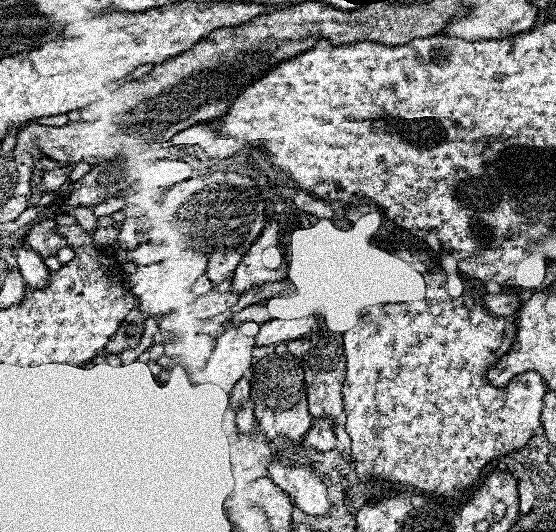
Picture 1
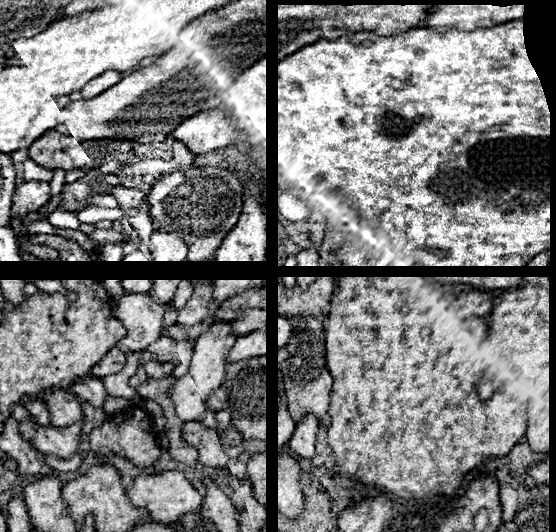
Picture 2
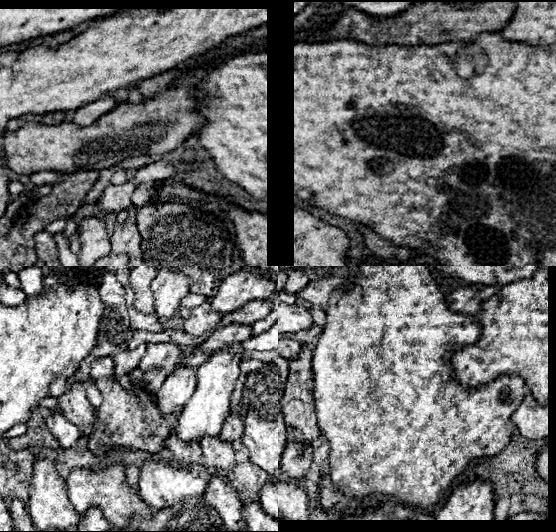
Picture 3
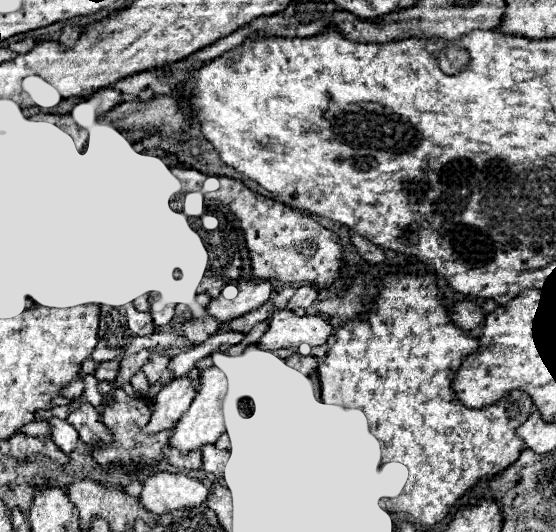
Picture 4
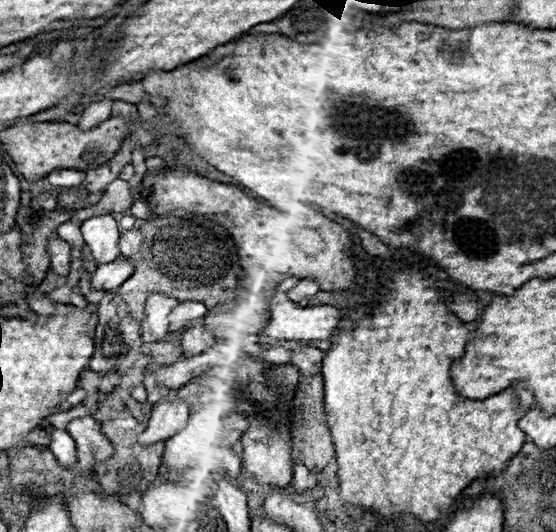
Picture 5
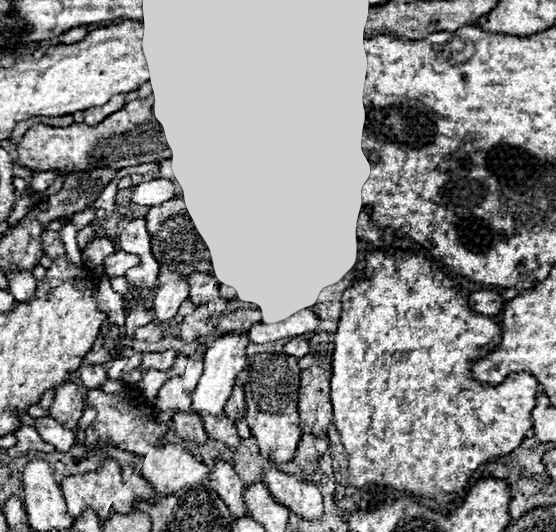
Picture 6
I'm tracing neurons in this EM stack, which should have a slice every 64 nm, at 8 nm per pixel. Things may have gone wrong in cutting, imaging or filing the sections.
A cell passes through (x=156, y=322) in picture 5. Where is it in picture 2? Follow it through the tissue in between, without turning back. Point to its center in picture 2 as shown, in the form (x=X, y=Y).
(x=170, y=250)

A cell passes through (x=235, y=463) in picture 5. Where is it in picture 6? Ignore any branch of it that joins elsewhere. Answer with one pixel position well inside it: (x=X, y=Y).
(x=221, y=428)

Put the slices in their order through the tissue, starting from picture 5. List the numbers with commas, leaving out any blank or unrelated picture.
5, 4, 3, 6, 1, 2

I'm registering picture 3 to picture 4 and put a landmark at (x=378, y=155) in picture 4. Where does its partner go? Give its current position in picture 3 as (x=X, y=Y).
(x=394, y=156)

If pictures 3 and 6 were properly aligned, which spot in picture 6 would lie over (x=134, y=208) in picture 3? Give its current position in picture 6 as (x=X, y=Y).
(x=141, y=209)

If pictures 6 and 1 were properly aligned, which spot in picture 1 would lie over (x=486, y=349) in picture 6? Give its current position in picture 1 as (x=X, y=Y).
(x=493, y=351)

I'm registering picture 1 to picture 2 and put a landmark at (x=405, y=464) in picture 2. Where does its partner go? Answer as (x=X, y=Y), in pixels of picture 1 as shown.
(x=424, y=452)

